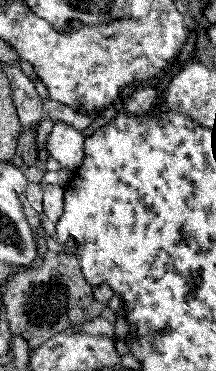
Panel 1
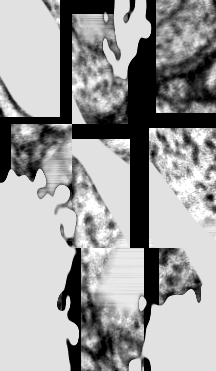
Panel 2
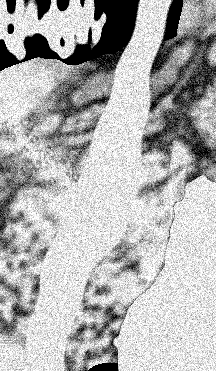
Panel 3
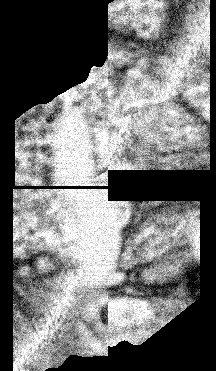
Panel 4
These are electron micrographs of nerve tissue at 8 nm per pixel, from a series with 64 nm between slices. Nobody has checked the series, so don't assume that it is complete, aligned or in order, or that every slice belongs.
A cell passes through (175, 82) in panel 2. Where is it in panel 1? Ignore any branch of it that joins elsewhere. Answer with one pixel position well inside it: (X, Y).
(144, 99)

